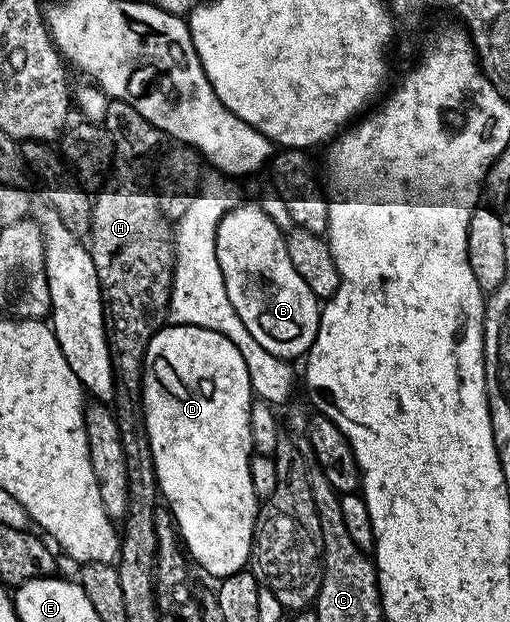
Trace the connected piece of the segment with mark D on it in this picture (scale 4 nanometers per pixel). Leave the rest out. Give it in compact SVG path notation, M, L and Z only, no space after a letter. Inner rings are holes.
M176 323L164 325L148 341L142 362L142 414L156 461L158 489L165 506L170 506L169 514L189 558L218 581L249 564L254 544L260 500L253 491L249 472L254 445L250 432L251 402L248 365L244 365L240 349L228 337L212 329Z

